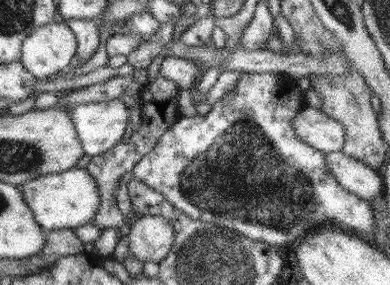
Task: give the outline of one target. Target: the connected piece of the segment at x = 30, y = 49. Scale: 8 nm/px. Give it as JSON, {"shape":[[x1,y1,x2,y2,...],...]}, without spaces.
{"shape":[[57,19,49,24,40,26,37,30,33,30,33,34,23,40,20,61,36,79,46,80,55,72,60,72,63,68,67,68,76,52,77,41,75,40,75,33,69,28,69,25,65,24,65,20]]}

